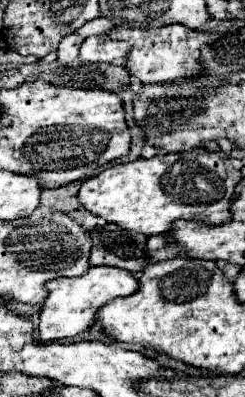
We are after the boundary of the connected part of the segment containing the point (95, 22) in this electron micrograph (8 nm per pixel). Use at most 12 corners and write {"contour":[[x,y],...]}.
{"contour":[[98,17],[82,25],[76,33],[82,37],[108,33],[114,29],[110,19]]}

